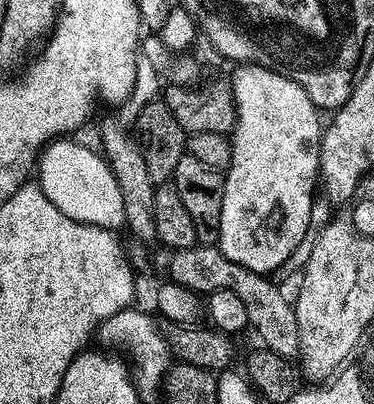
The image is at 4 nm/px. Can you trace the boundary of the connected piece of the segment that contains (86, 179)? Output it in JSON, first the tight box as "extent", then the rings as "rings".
{"extent":[37,138,126,231],"rings":[[[71,138],[54,139],[38,155],[37,184],[41,191],[64,215],[76,222],[104,230],[116,231],[124,227],[126,213],[123,198],[109,163],[98,152],[71,141]]]}

